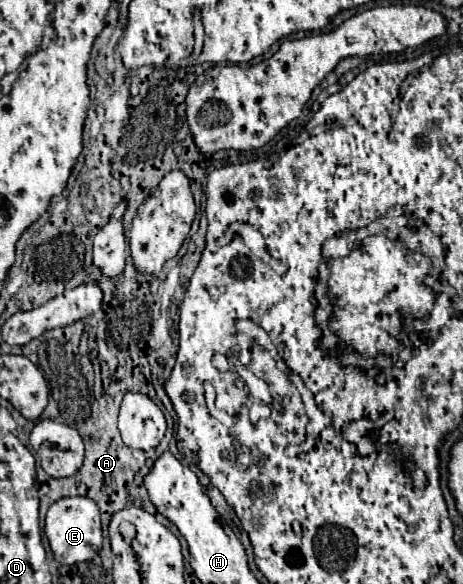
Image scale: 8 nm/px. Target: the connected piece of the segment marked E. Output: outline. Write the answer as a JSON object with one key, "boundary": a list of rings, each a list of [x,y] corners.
{"boundary":[[[76,496],[76,498],[60,498],[54,502],[46,514],[46,526],[44,532],[50,540],[50,548],[54,552],[54,558],[60,564],[78,564],[78,562],[90,562],[102,548],[102,520],[100,520],[100,508],[92,498]]]}

